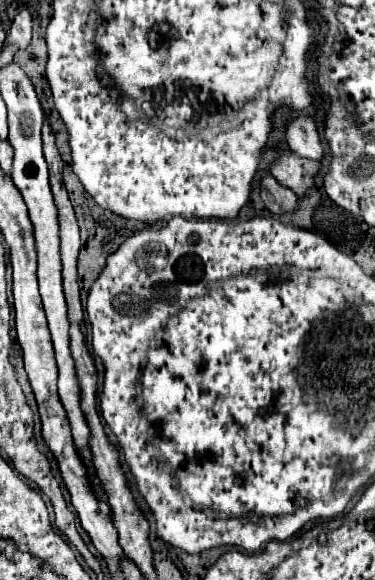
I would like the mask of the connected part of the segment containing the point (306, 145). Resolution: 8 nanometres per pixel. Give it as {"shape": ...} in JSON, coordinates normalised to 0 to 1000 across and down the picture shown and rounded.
{"shape":[[[795,202],[773,209],[763,236],[768,236],[773,257],[789,267],[811,274],[832,274],[832,278],[859,278],[864,253],[859,253],[843,212],[827,202]]]}

